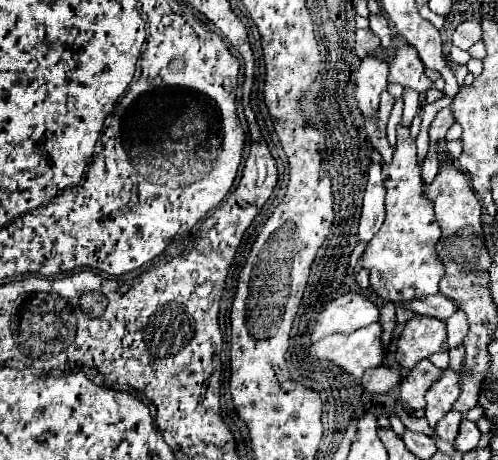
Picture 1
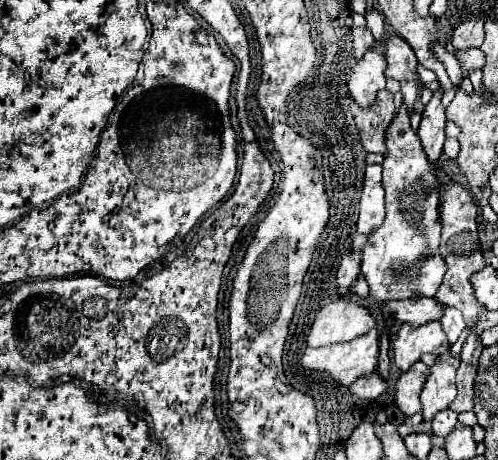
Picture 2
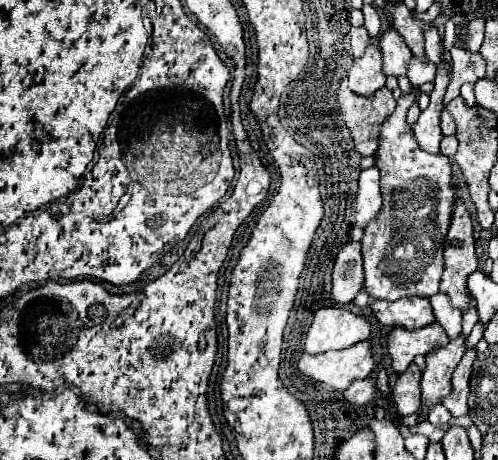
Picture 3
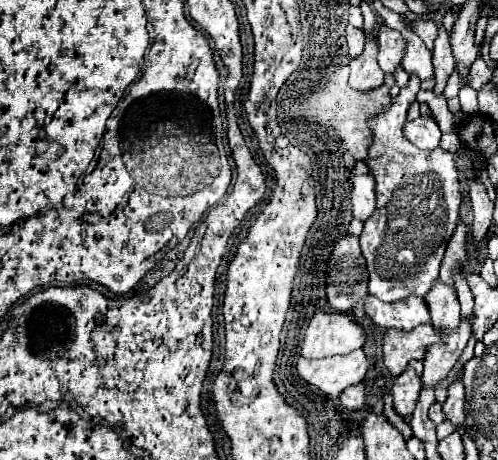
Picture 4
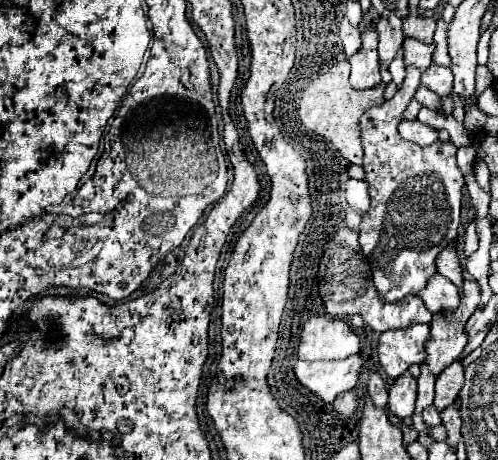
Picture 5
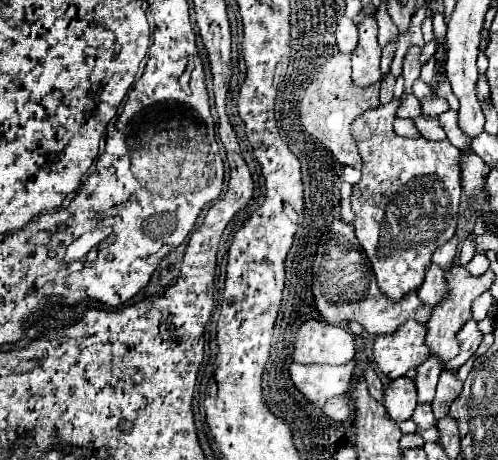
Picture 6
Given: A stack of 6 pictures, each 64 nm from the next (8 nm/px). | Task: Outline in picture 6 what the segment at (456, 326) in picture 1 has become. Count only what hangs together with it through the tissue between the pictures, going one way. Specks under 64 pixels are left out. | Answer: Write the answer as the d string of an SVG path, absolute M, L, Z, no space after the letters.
M430 266L430 270L426 272L424 284L418 290L418 296L424 304L432 306L432 304L440 304L440 300L444 300L444 296L448 296L448 284L444 284L444 272L438 266Z

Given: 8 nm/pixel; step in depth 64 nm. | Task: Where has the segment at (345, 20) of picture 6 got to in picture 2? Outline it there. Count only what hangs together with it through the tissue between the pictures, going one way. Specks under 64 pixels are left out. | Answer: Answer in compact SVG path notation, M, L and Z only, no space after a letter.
M358 27L352 29L353 51L355 58L362 58L364 52L368 52L368 48L372 48L376 44L372 32L367 27Z

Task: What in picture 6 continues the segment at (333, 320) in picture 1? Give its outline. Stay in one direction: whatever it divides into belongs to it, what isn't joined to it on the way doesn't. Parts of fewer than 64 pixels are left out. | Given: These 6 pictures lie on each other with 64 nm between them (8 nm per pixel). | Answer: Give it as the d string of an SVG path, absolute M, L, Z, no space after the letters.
M308 320L296 334L294 362L302 364L344 364L356 354L354 334L340 324Z

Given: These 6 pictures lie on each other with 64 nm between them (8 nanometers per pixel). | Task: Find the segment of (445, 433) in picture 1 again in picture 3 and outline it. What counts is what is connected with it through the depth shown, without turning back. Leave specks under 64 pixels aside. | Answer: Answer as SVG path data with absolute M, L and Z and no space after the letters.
M434 406L432 410L430 410L430 416L428 416L428 420L436 426L436 428L440 428L440 426L446 426L446 424L450 424L450 420L452 420L452 414L444 408L444 406Z

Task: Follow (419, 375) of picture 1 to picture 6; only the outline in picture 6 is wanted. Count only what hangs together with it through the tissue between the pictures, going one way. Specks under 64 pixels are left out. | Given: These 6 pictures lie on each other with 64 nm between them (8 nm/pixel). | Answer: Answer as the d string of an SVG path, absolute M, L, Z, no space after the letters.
M402 376L392 380L384 390L384 396L384 406L392 420L402 422L412 418L412 412L416 408L416 384L412 378Z

